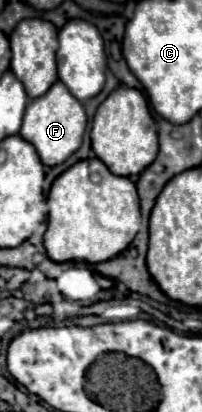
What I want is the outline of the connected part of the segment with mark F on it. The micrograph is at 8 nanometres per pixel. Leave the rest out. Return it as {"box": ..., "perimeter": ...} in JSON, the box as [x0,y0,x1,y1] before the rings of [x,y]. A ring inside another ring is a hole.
{"box":[20,81,86,167],"perimeter":[[[56,81],[48,89],[48,93],[44,93],[38,99],[32,99],[30,105],[26,107],[20,137],[34,145],[44,165],[54,167],[64,163],[82,145],[84,129],[86,129],[86,113],[82,103],[66,89],[66,85],[62,85],[62,81]]]}

